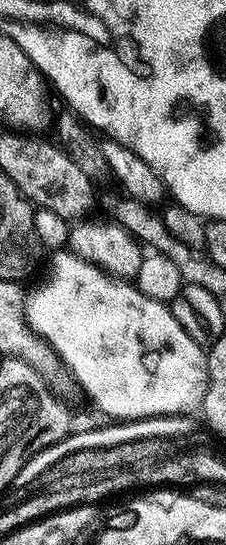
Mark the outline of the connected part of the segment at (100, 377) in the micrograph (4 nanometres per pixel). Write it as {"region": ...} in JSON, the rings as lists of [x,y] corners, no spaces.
{"region":[[[52,252],[49,276],[25,297],[25,320],[29,328],[48,344],[50,352],[65,362],[85,395],[113,421],[151,419],[157,416],[184,416],[200,408],[209,384],[206,348],[199,346],[175,321],[168,306],[145,295],[130,280],[110,274],[77,252]]]}

